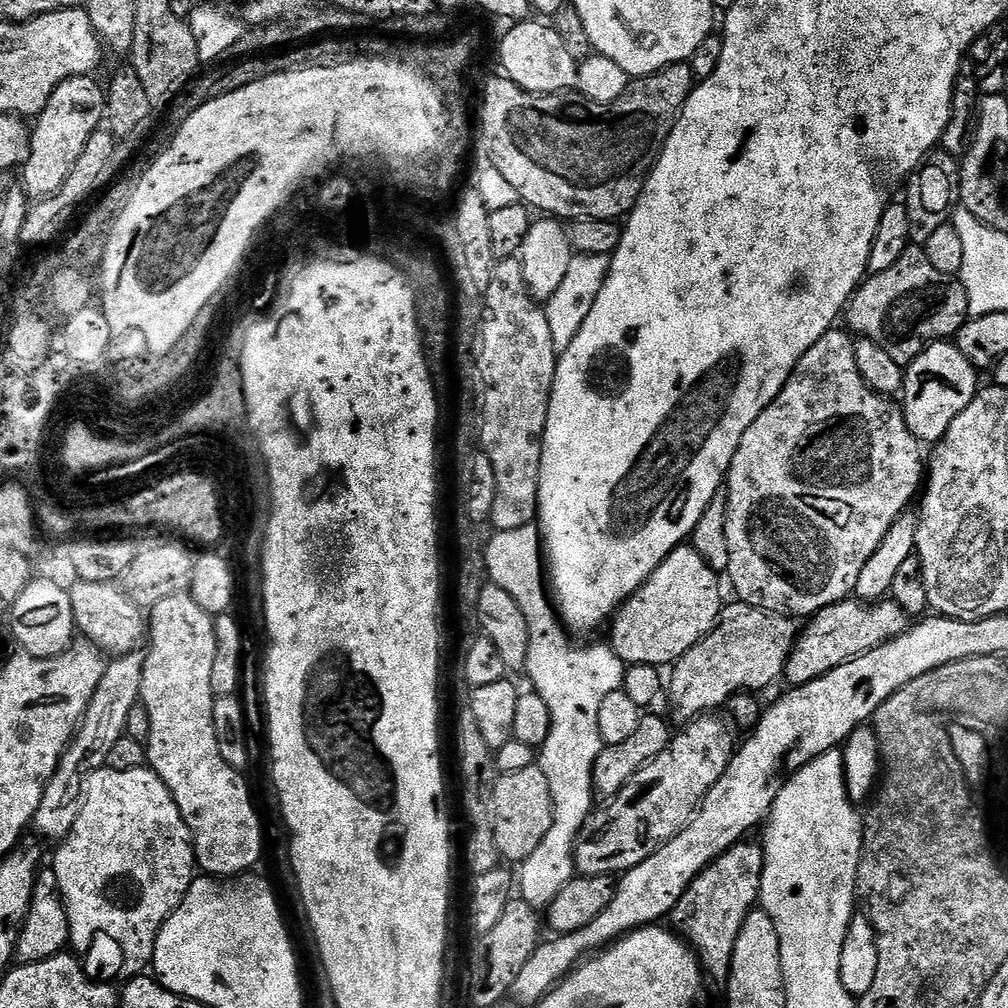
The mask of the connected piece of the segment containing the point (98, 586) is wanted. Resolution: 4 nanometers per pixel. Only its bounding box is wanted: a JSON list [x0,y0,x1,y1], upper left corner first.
[68,579,146,658]

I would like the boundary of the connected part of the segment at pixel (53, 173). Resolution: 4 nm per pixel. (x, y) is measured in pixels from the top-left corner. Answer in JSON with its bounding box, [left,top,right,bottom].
[22,75,105,201]

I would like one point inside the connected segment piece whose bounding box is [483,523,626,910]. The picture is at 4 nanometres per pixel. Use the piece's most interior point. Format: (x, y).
(572, 682)

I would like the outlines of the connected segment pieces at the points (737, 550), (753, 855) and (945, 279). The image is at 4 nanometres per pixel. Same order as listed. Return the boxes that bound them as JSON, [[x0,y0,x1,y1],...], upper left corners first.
[[726,330,926,618],[670,842,764,985],[846,246,970,366]]

